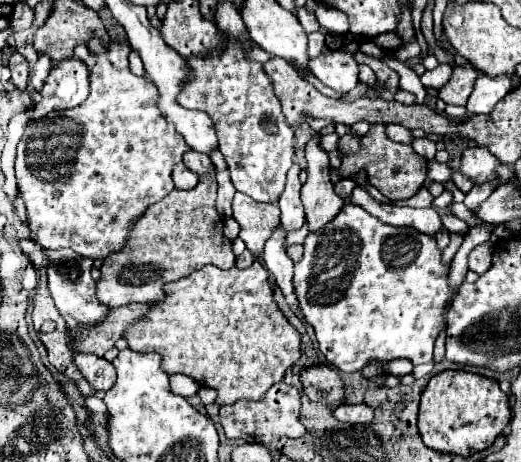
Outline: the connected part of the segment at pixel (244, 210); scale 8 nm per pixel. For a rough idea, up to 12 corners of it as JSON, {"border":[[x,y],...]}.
{"border":[[237,192],[239,238],[259,258],[279,224],[279,206]]}

